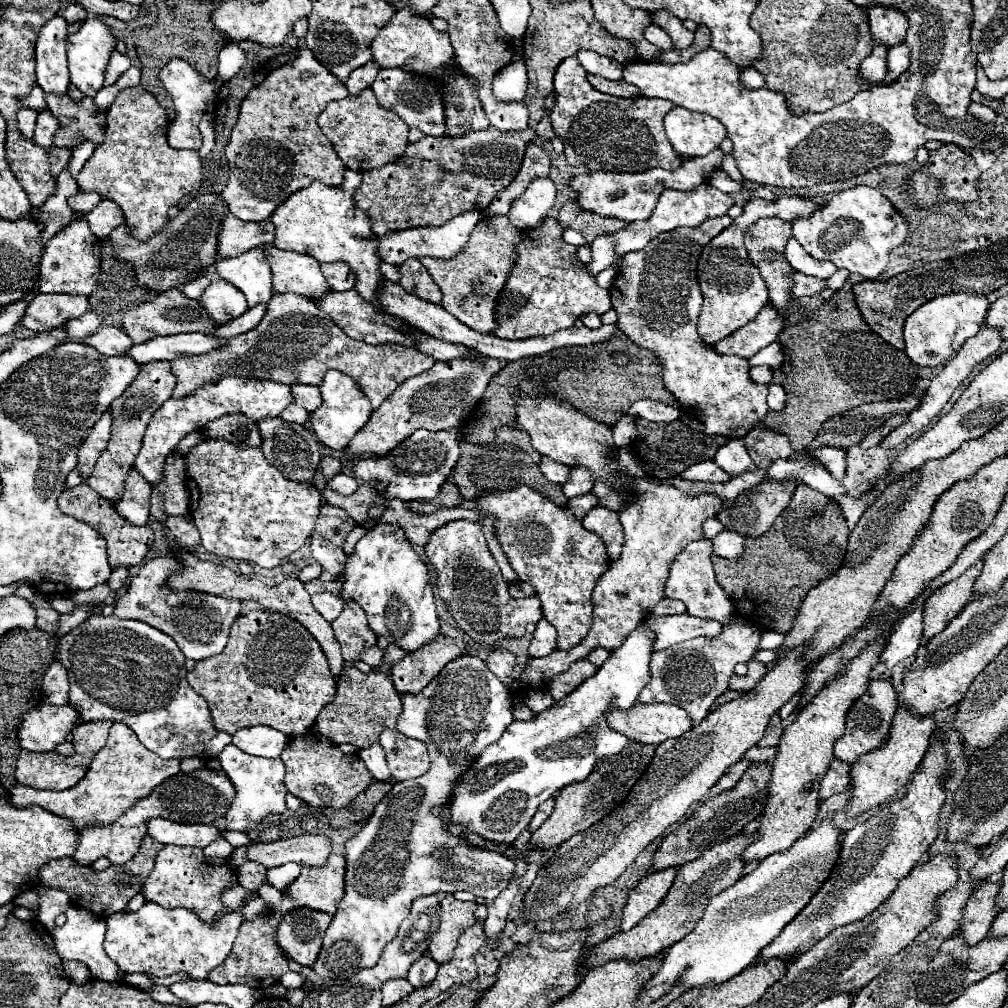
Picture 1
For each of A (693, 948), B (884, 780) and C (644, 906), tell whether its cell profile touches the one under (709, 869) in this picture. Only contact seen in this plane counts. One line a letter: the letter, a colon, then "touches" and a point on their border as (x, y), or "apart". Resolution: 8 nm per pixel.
A: touches (704, 909)
B: apart
C: touches (657, 906)

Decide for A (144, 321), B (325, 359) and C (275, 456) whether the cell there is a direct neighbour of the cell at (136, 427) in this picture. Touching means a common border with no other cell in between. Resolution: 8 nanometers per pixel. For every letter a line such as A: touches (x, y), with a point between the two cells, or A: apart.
A: apart
B: touches (175, 378)
C: apart

